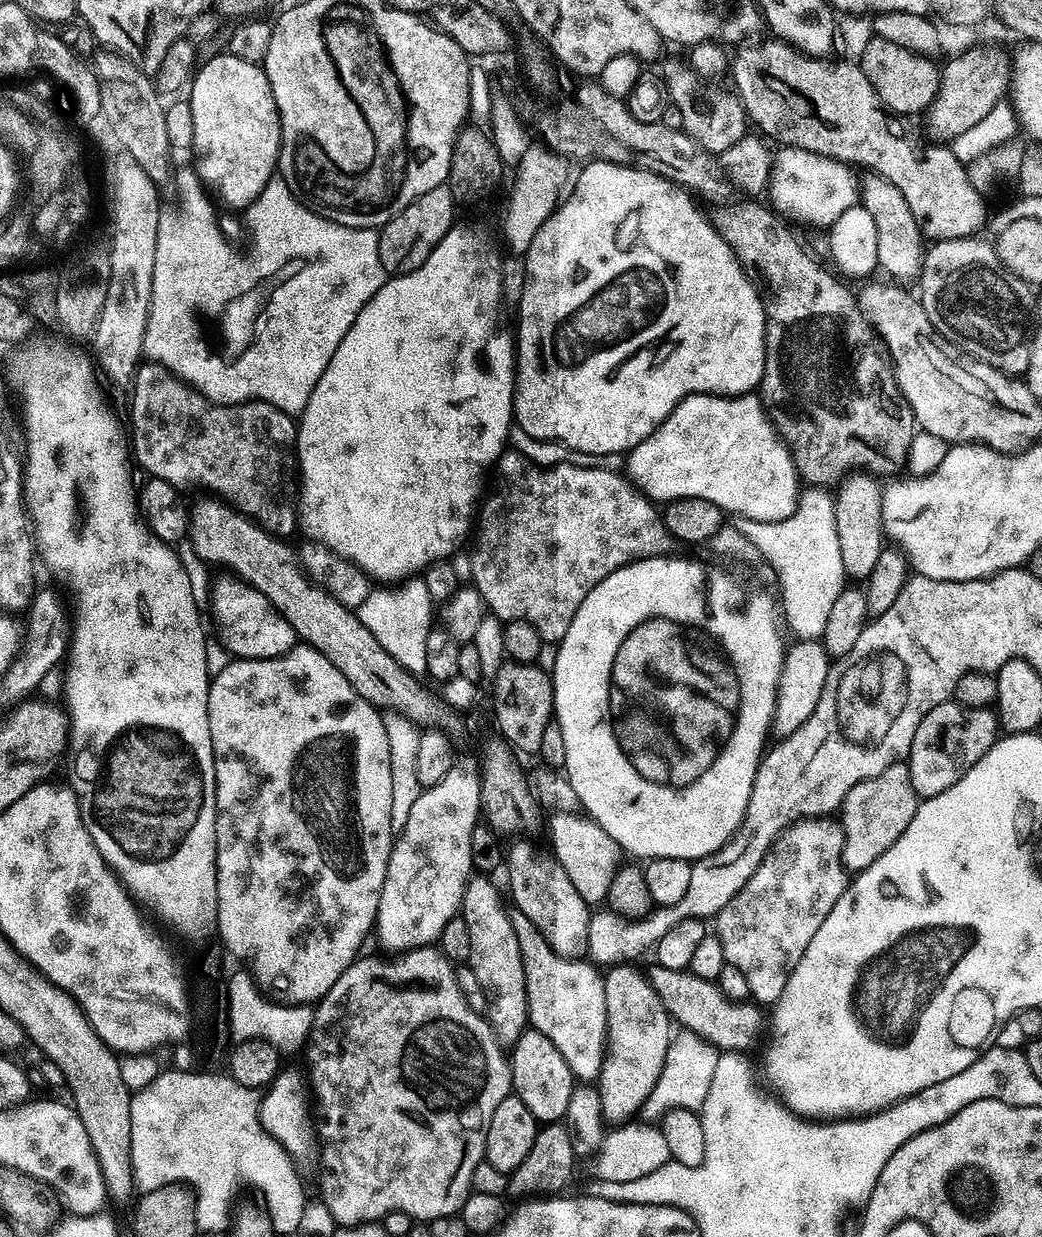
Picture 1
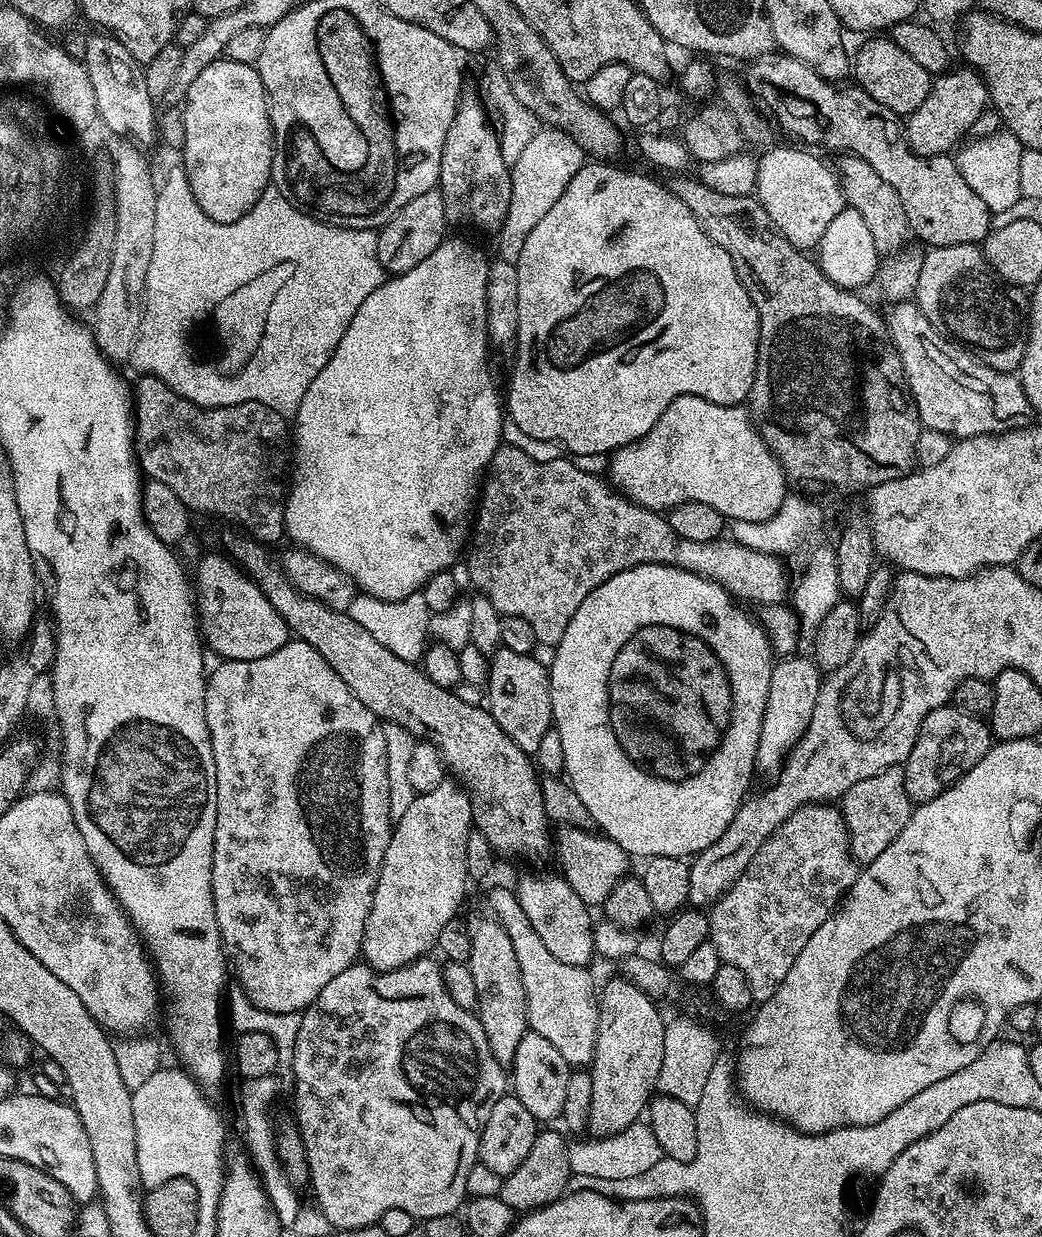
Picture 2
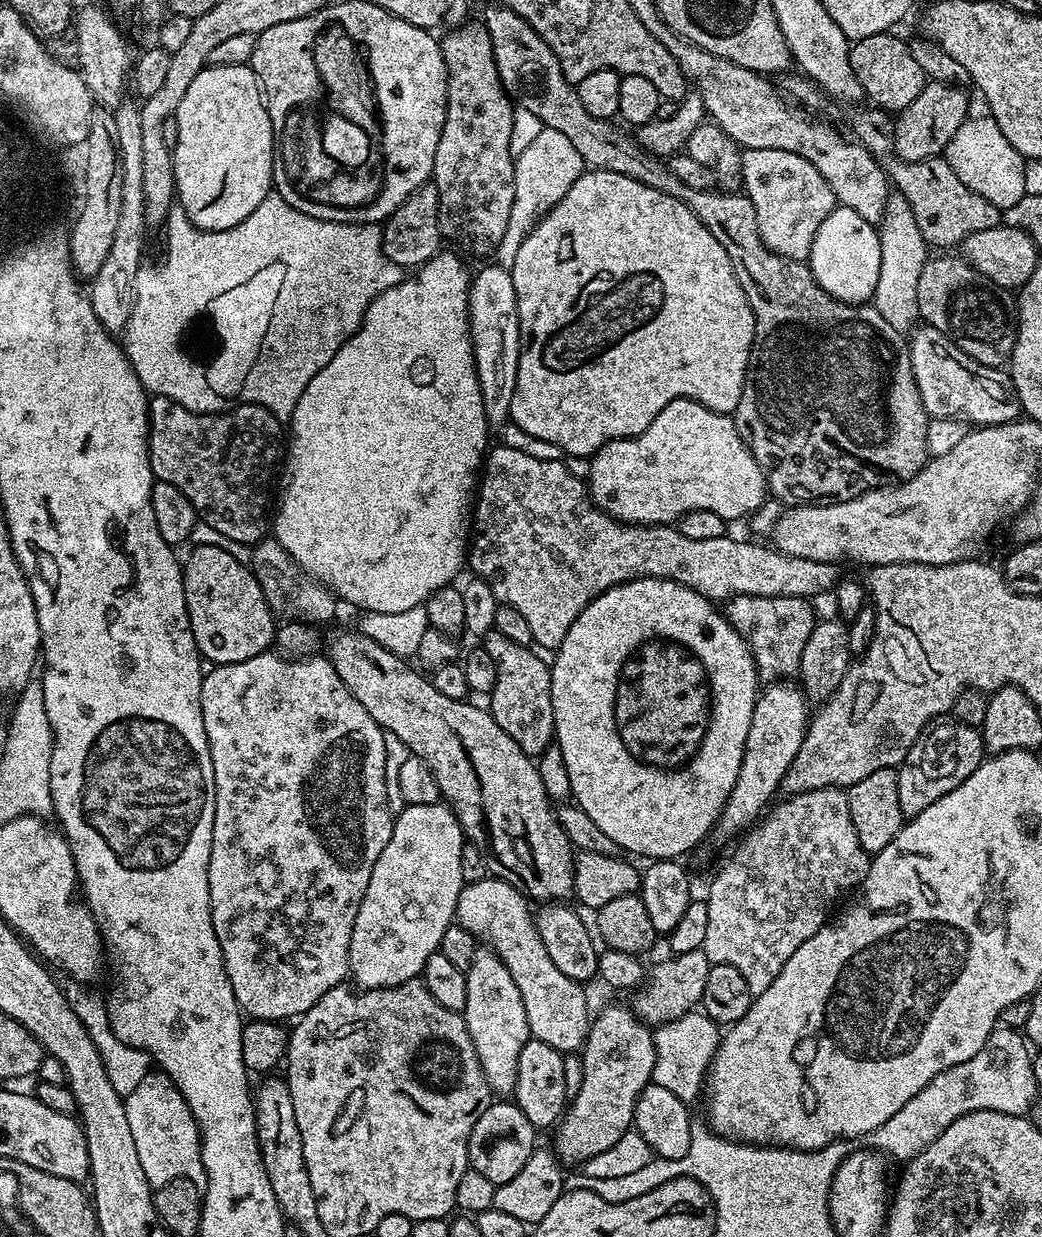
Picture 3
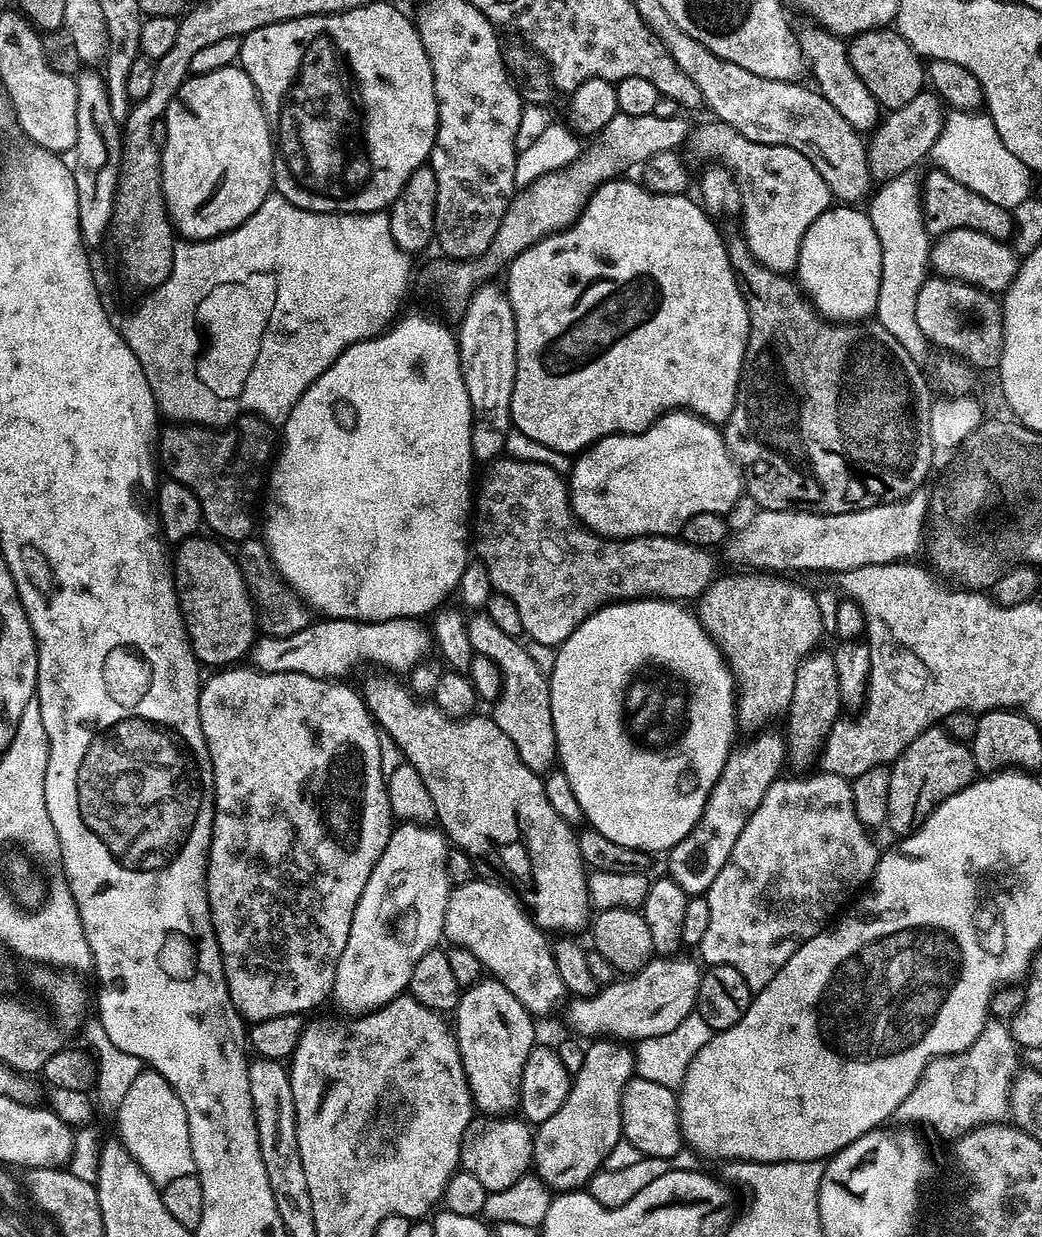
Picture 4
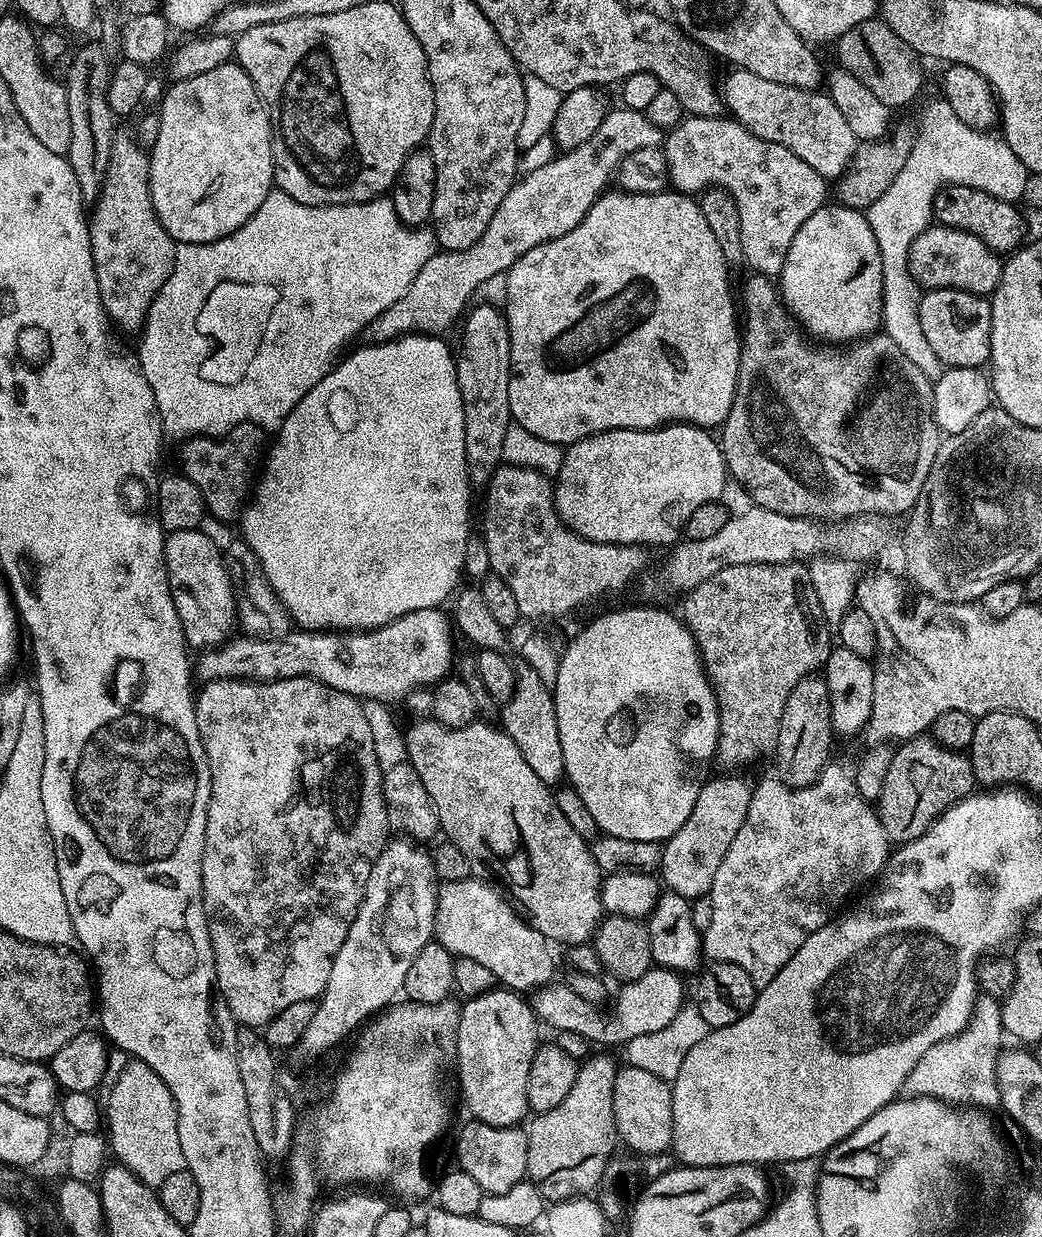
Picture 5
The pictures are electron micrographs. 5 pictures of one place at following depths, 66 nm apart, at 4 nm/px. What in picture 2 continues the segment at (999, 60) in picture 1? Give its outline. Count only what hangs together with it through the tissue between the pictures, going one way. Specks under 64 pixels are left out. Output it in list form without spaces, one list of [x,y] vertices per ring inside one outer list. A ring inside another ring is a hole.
[[[953,67],[949,71],[939,73],[933,79],[930,94],[926,94],[926,102],[922,102],[918,110],[908,113],[906,117],[908,147],[920,156],[943,156],[951,153],[951,148],[955,149],[965,139],[963,136],[979,122],[984,107],[989,107],[987,80],[975,68],[963,67]]]

